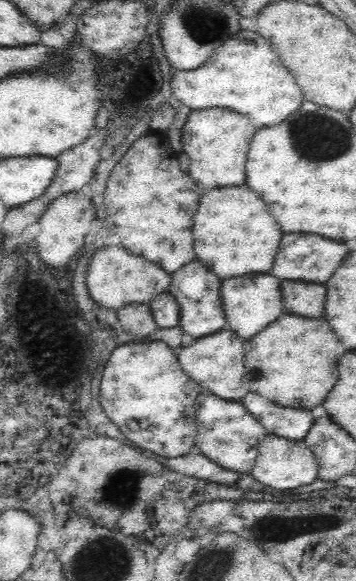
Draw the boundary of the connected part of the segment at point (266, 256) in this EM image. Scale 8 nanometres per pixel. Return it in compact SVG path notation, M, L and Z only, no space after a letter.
M246 184L205 191L191 228L196 259L221 280L251 273L270 273L280 247L282 231L268 213L264 201Z

